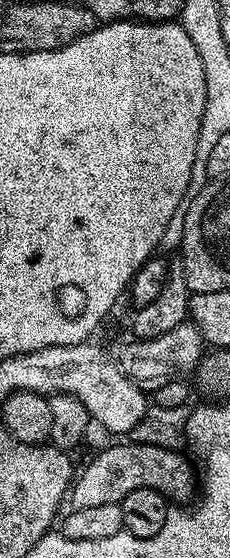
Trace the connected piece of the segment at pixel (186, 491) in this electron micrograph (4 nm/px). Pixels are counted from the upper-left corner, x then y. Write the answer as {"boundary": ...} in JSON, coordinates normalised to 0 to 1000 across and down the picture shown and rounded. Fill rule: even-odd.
{"boundary":[[[513,790],[500,801],[461,801],[374,839],[335,846],[296,882],[296,894],[322,909],[404,912],[417,905],[526,901],[574,876],[639,873],[678,876],[726,896],[791,905],[852,887],[843,837],[752,799],[617,796]],[[761,894],[761,896],[757,896]],[[826,894],[826,896],[809,896]]]}

